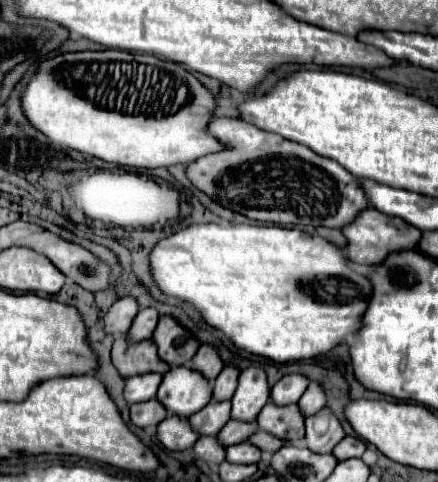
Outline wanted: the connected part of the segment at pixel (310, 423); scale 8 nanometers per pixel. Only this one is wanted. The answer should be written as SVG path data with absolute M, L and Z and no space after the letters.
M325 407L305 419L305 443L313 453L331 453L333 447L345 437L339 419Z

